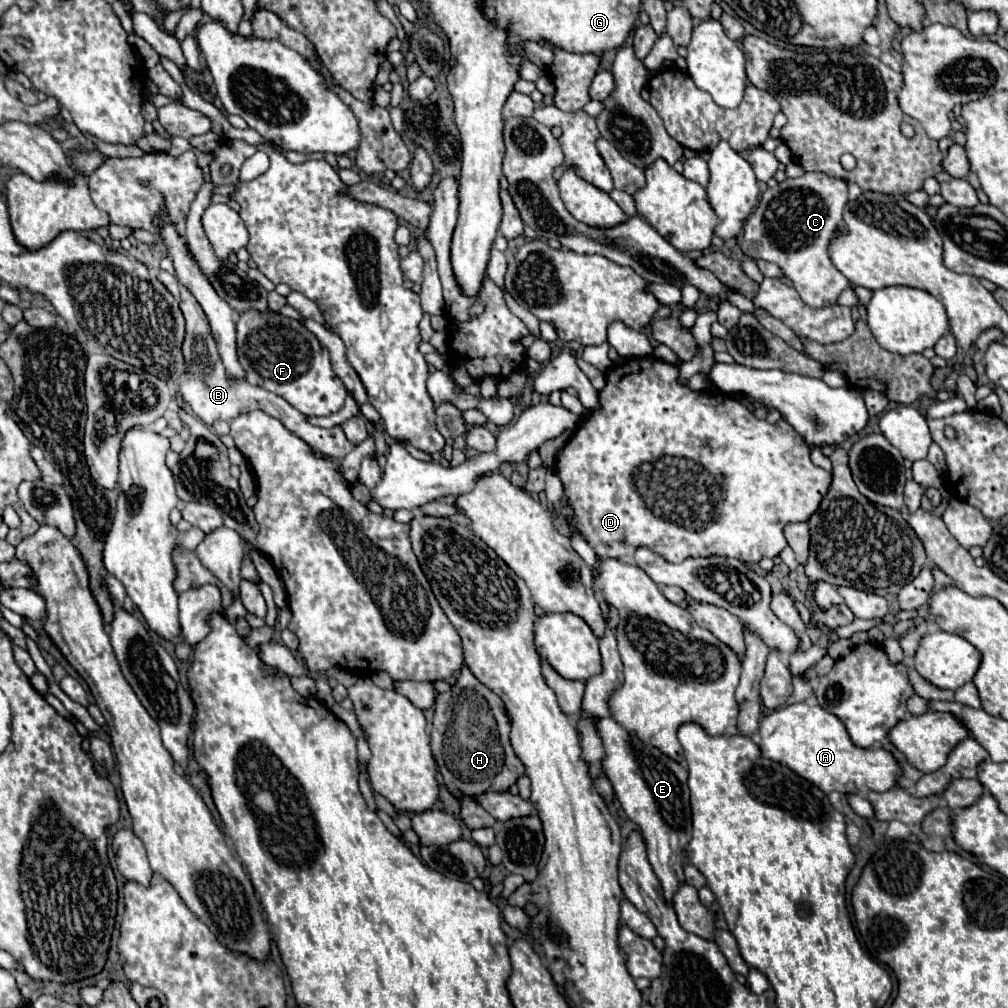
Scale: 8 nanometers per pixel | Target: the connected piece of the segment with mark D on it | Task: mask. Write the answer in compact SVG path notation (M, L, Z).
M632 358L608 370L606 386L600 392L602 410L582 418L576 434L556 456L556 472L564 484L564 494L568 496L568 500L572 500L572 508L576 508L574 524L586 536L586 540L590 542L590 546L596 550L600 558L617 558L620 562L628 564L633 564L632 552L640 544L664 556L668 562L680 562L688 556L716 554L716 556L730 556L740 562L752 564L752 562L760 562L762 558L778 556L788 546L782 532L784 526L788 522L808 522L808 518L816 512L816 508L820 506L820 500L826 496L830 488L832 472L822 470L810 460L810 446L786 420L778 420L776 424L758 420L738 400L728 398L720 392L692 392L688 386L680 386L676 378L678 378L678 368L658 358Z

